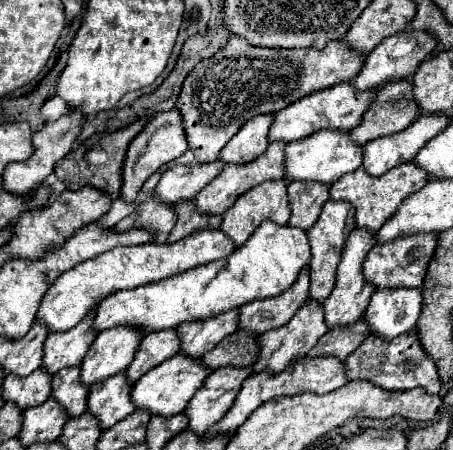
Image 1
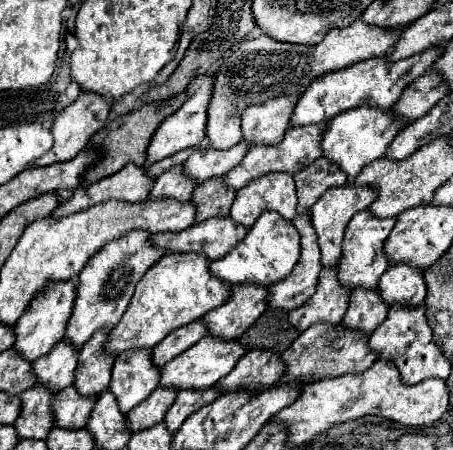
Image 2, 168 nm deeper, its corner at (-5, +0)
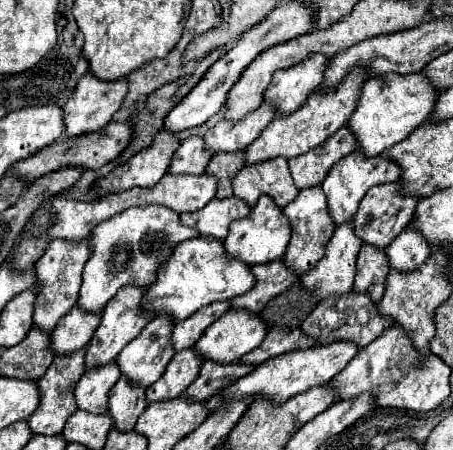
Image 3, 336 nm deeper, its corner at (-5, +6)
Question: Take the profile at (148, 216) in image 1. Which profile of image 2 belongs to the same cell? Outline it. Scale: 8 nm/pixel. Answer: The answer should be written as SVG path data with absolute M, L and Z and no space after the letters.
M177 164L157 178L149 198L175 198L185 202L191 198L195 186L197 182L185 174L183 164Z

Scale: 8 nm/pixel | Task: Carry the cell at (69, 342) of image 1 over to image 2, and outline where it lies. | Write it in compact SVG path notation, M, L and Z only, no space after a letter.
M143 228L125 232L117 240L105 244L105 248L101 248L97 254L93 254L85 268L79 272L77 300L73 316L67 324L65 338L75 348L81 348L97 330L113 330L129 306L137 282L163 254L163 248L155 248L151 244L151 232Z

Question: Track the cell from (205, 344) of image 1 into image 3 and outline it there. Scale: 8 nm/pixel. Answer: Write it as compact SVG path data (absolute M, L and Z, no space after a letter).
M281 260L269 262L265 266L251 266L251 272L257 280L255 286L247 294L229 300L231 310L245 310L249 314L259 314L271 298L285 292L293 282L297 282L297 276Z

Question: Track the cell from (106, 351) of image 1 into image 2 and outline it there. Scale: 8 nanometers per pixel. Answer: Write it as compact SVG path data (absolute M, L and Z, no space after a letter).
M193 252L165 254L139 280L133 300L125 316L111 330L105 348L111 352L153 348L169 332L203 318L205 312L211 312L213 308L219 308L223 302L227 302L227 298L231 296L231 284L217 280L211 274L209 264L211 260L207 256L199 256Z

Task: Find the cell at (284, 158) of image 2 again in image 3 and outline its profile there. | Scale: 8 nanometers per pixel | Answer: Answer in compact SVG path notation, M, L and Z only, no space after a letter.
M357 66L345 78L345 82L339 86L339 90L335 90L333 94L313 92L313 94L309 94L305 106L301 106L291 116L273 118L271 124L261 132L261 136L251 146L245 148L245 164L251 166L255 162L271 160L271 158L277 158L277 156L283 156L283 158L289 160L289 158L297 158L297 156L321 146L329 136L333 136L339 128L343 128L345 122L349 120L349 114L353 114L363 82L365 82L365 74Z

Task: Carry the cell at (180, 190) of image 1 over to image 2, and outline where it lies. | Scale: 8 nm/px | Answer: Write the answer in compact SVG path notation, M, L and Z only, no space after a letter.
M241 140L239 144L235 144L235 148L229 150L217 150L213 146L207 146L207 150L193 150L193 154L183 166L193 180L205 182L207 178L223 176L231 168L235 168L243 160L247 150L249 150L247 140Z

